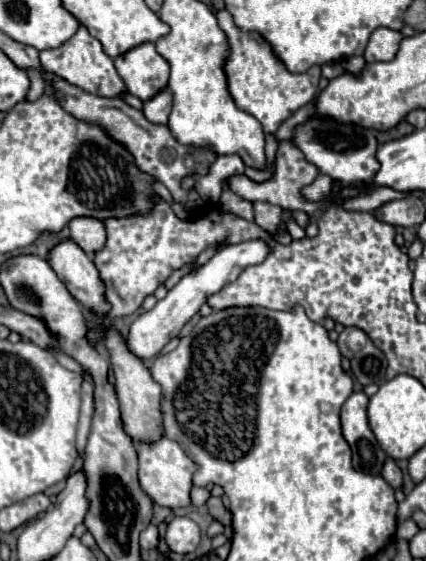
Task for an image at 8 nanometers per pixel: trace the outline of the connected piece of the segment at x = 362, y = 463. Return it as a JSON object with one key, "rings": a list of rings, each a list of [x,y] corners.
{"rings":[[[362,391],[352,393],[346,399],[340,413],[342,435],[352,449],[352,465],[358,471],[370,475],[382,475],[382,465],[386,463],[388,455],[380,449],[374,433],[368,427],[366,405],[368,405],[368,397]]]}

